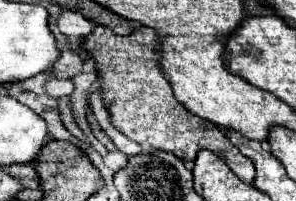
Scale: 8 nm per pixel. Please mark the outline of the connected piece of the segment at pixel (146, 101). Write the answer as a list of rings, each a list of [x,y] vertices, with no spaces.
[[[95,26],[91,34],[85,36],[83,48],[95,60],[95,70],[101,76],[101,98],[109,110],[111,124],[137,144],[149,144],[157,150],[165,150],[181,158],[183,162],[193,162],[201,148],[211,150],[221,156],[227,166],[245,182],[253,184],[255,168],[247,156],[243,156],[237,146],[233,146],[227,136],[211,122],[191,114],[183,104],[179,104],[171,92],[171,84],[165,80],[159,68],[157,36],[151,28],[137,28],[129,36],[117,36],[109,28]]]

